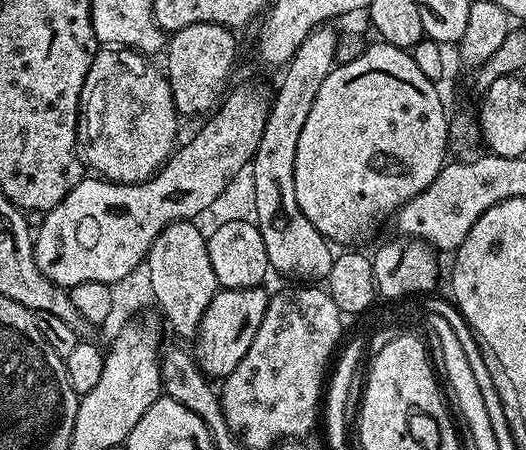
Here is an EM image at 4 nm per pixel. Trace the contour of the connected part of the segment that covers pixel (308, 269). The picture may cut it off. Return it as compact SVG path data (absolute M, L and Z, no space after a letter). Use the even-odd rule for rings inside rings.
M319 27L312 30L311 35L302 42L291 62L284 68L285 75L277 95L273 97L261 144L252 159L255 167L258 217L256 226L265 241L270 268L297 283L319 283L326 280L335 256L330 242L301 213L293 184L293 164L301 128L309 117L317 91L321 89L321 82L325 81L337 59L339 37L329 28Z

